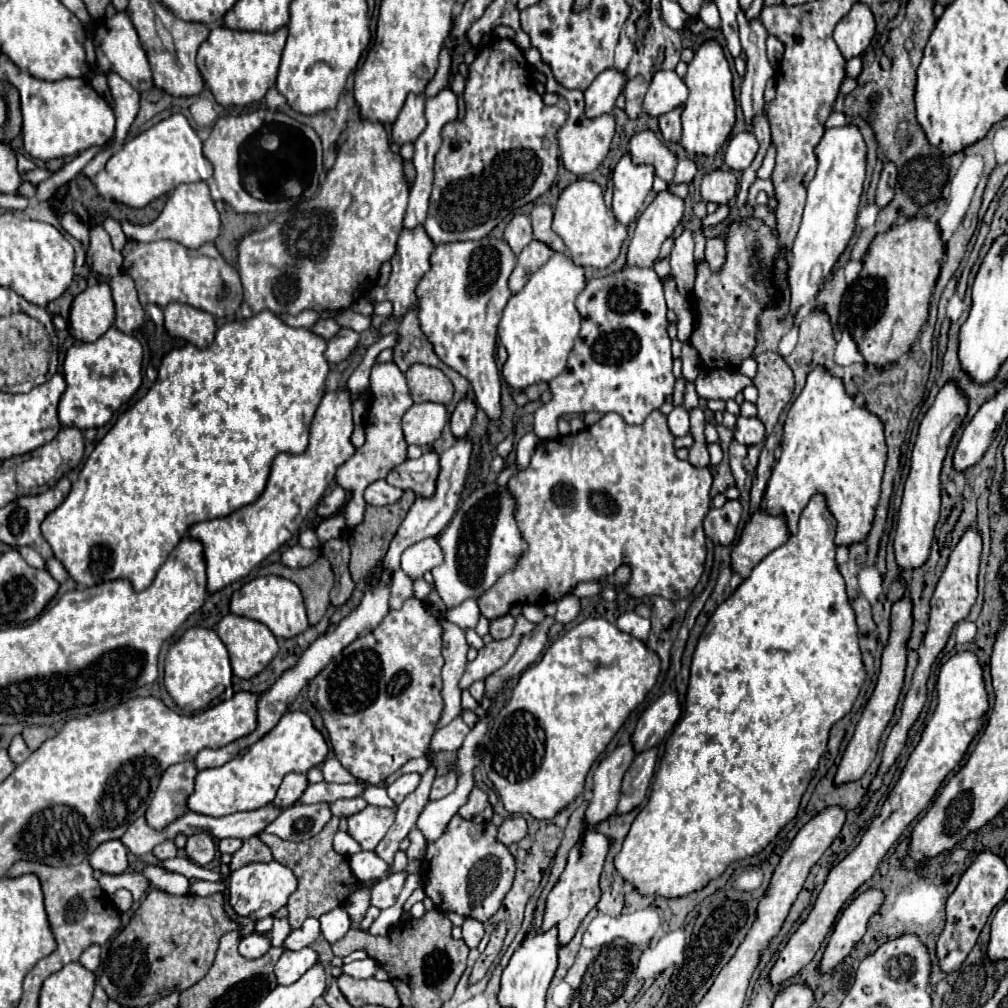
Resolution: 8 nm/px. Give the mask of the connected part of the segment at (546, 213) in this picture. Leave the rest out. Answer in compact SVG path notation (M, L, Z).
M542 204L542 206L536 206L532 210L532 230L534 230L534 240L538 242L544 242L548 244L554 252L558 254L564 254L566 252L566 246L564 242L560 240L560 236L556 232L552 232L552 210L548 204Z

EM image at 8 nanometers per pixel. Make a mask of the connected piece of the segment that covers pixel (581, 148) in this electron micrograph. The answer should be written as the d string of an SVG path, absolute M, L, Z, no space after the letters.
M548 78L546 82L546 92L554 92L554 94L560 94L568 100L568 120L566 124L560 128L558 132L558 142L560 142L560 158L562 158L562 164L568 172L576 174L576 176L586 176L586 174L592 174L600 164L602 160L606 158L608 150L610 150L610 142L612 142L612 136L614 136L614 118L610 114L606 116L600 116L596 120L588 120L584 116L584 94L580 90L564 90L554 78Z

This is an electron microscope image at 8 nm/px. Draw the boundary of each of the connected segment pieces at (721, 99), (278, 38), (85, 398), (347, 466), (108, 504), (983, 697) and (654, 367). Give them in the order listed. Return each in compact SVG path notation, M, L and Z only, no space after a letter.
M708 40L696 50L694 60L688 64L688 74L686 74L684 82L690 90L690 96L684 104L684 112L680 118L682 126L684 126L680 144L690 154L716 156L716 152L728 140L732 126L736 122L736 118L734 118L736 104L734 104L734 96L732 96L732 72L724 58L724 52L716 40Z
M214 28L208 40L198 48L196 64L204 78L204 84L214 94L214 100L222 106L246 106L258 102L276 84L280 56L286 44L288 30L280 28L272 34L262 32L238 32L228 28Z
M112 326L96 342L70 346L62 368L66 390L58 402L60 424L80 430L98 428L110 422L114 412L138 390L142 382L142 346L134 336Z
M388 362L388 364L376 364L372 368L372 374L370 374L370 408L366 412L366 420L364 420L364 432L366 432L366 442L362 448L356 448L356 452L338 468L336 472L336 482L346 490L350 492L350 500L348 504L344 506L344 510L334 516L334 518L326 518L322 520L322 524L316 528L316 534L318 534L318 540L320 540L320 546L332 538L340 538L344 536L342 532L346 530L352 530L354 526L358 526L364 518L364 508L366 508L366 502L364 502L364 490L376 482L376 480L382 480L386 478L386 474L402 464L406 460L406 440L404 440L404 434L402 434L402 416L404 412L412 406L412 398L410 398L410 392L408 392L408 384L406 384L406 378L404 374L396 368L394 362Z
M264 310L260 314L254 314L252 318L240 320L240 322L228 322L216 332L216 340L200 350L192 344L186 344L182 348L170 350L158 370L156 384L148 390L146 396L142 396L134 406L130 406L126 412L122 412L116 420L116 424L110 428L110 432L96 444L94 452L88 456L78 480L72 484L70 494L66 500L46 516L42 522L42 534L48 540L50 548L54 550L54 556L64 564L70 578L76 580L78 586L96 586L106 580L118 580L126 578L132 582L132 588L136 592L142 592L148 588L158 572L158 568L164 564L168 554L174 550L174 546L182 540L184 530L188 530L192 524L210 520L210 518L222 518L232 514L234 510L248 506L258 500L258 496L264 492L270 466L276 454L288 452L288 454L302 454L308 446L308 430L310 422L314 418L314 412L324 396L324 382L330 372L330 364L324 358L326 340L318 334L314 334L308 328L290 328L286 326L276 314Z
M958 652L950 660L946 660L940 668L936 688L938 688L938 706L922 732L922 740L910 754L900 780L888 794L888 798L880 810L880 816L872 820L872 824L864 832L860 844L842 862L838 862L830 870L830 874L824 882L824 888L820 890L820 894L816 898L812 912L800 924L800 928L790 936L790 940L782 948L774 968L770 970L770 982L780 984L780 982L792 978L814 958L814 954L820 950L820 946L822 946L826 934L830 932L830 928L836 920L836 914L840 912L844 902L866 880L872 878L878 862L886 856L890 846L902 836L902 832L908 828L908 824L932 802L934 794L942 786L948 772L952 772L958 766L958 762L962 760L962 756L968 750L968 744L982 728L982 718L988 710L988 692L986 692L986 684L984 684L982 666L974 652Z
M626 266L622 272L594 278L586 282L586 288L576 298L576 310L582 318L582 328L576 344L568 356L566 370L550 382L552 400L542 404L534 414L534 434L540 440L552 440L558 436L556 422L564 414L586 414L586 412L616 412L626 424L642 424L646 416L660 408L664 398L674 390L672 376L672 354L670 338L666 334L666 302L664 288L654 268Z

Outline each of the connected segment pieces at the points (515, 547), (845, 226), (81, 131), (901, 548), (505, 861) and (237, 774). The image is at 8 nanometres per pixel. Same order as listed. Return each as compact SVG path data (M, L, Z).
M486 482L460 504L450 524L440 532L438 544L444 552L444 562L432 568L432 576L434 588L446 604L446 610L468 598L478 600L504 572L516 568L520 556L528 550L514 518L512 494L496 482Z
M846 124L840 128L828 128L814 152L818 158L818 168L814 180L808 186L806 208L792 246L792 264L788 270L792 314L796 314L804 304L812 302L818 296L832 266L846 250L856 228L858 204L866 178L866 142L856 126Z
M25 72L24 76L30 76L32 80L30 80L30 88L24 92L24 96L22 96L21 102L21 112L22 112L22 140L24 145L24 150L34 158L34 160L52 160L52 158L64 158L64 156L78 156L82 150L86 150L86 148L92 148L92 146L104 146L106 142L108 142L108 138L112 138L112 134L114 134L114 112L112 112L112 108L106 104L106 100L92 88L92 84L88 82L88 80L84 80L84 78L64 78L64 80L58 80L58 82L46 82L46 80L38 80L38 78L34 78L29 73Z
M946 382L944 388L938 392L936 402L932 404L932 408L928 410L928 414L924 416L920 424L918 438L912 450L910 474L906 478L904 498L902 498L902 506L898 512L898 528L896 528L896 538L894 538L894 552L896 552L896 562L898 562L900 572L920 568L922 564L926 564L930 556L930 546L934 540L934 526L940 514L940 470L942 470L942 462L950 446L950 440L956 428L960 428L966 412L968 412L968 400L960 394L956 384Z
M458 814L448 822L444 834L426 844L426 860L420 866L420 880L426 896L440 912L472 916L480 922L490 920L514 880L514 856L496 840L496 826L490 822L468 822Z
M286 712L276 728L252 744L242 758L236 756L220 768L200 770L194 778L194 792L188 798L188 810L204 816L228 816L234 812L258 810L274 800L286 774L306 774L310 768L322 764L326 754L328 744L314 728L310 716L306 712Z

